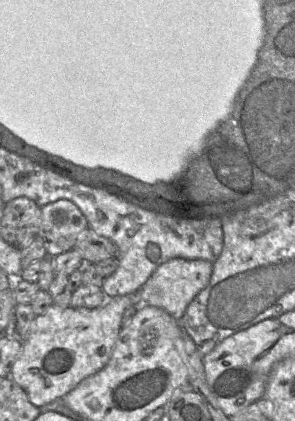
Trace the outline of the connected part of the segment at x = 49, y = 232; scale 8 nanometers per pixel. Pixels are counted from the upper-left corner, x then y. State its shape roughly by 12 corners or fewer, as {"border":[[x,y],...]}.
{"border":[[71,201],[41,207],[51,258],[72,250],[88,222]]}

